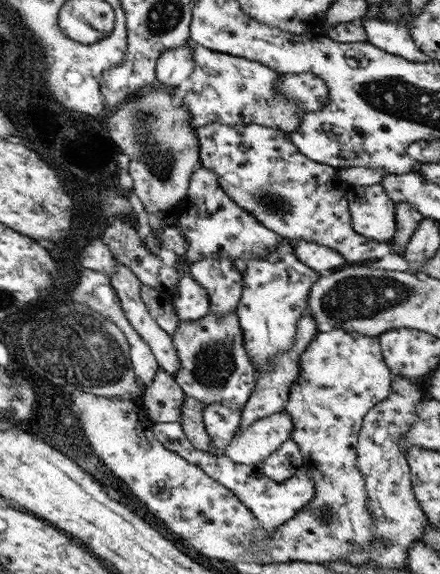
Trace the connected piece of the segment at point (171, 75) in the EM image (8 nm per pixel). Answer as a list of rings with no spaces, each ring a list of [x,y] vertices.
[[[186,43],[163,52],[157,61],[157,86],[179,87],[194,68],[192,47]]]

